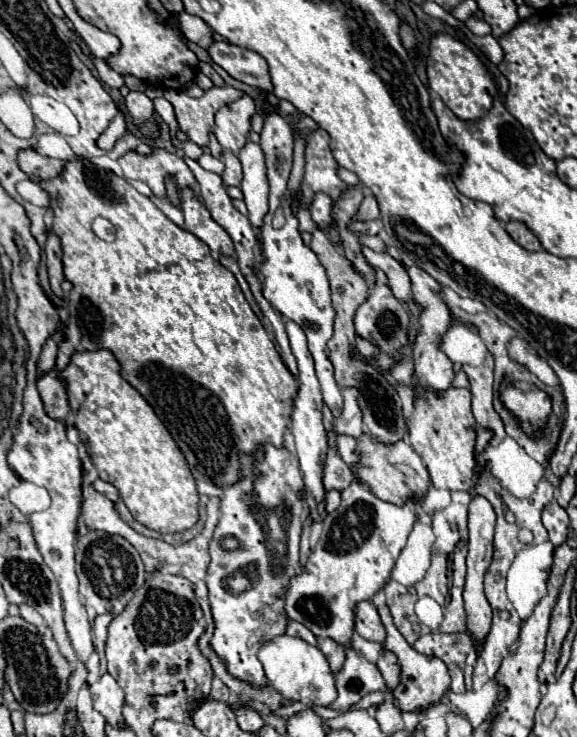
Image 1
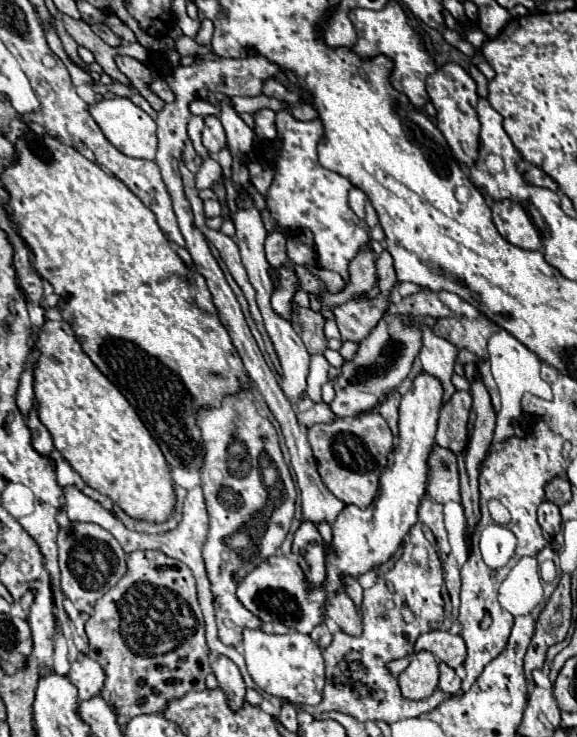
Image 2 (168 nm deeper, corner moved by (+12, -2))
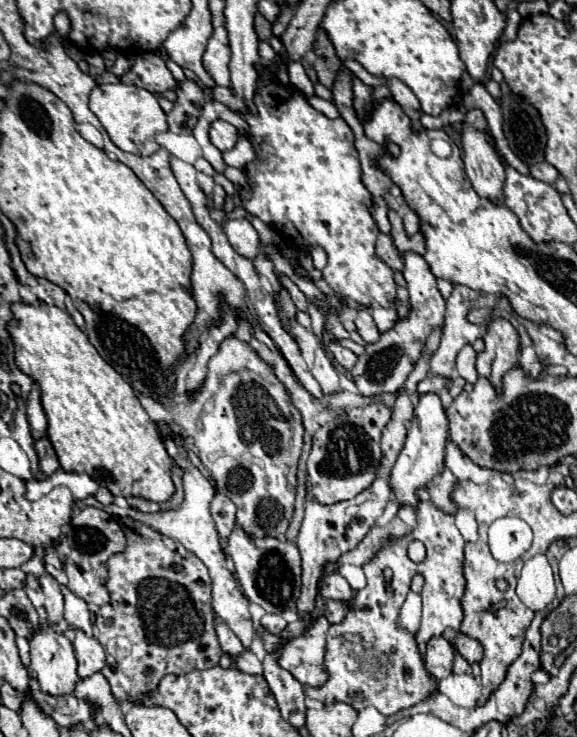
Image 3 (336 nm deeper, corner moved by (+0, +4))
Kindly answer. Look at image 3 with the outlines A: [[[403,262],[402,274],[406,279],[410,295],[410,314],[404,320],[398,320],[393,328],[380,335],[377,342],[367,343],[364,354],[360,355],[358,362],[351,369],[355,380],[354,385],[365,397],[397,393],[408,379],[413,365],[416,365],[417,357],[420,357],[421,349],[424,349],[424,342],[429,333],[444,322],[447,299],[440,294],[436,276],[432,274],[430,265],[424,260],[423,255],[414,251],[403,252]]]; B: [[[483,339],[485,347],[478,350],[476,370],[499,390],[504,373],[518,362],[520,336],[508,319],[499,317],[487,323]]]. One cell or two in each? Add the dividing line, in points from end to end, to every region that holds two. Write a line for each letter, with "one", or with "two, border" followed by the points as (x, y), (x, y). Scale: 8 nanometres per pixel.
A: one
B: one

